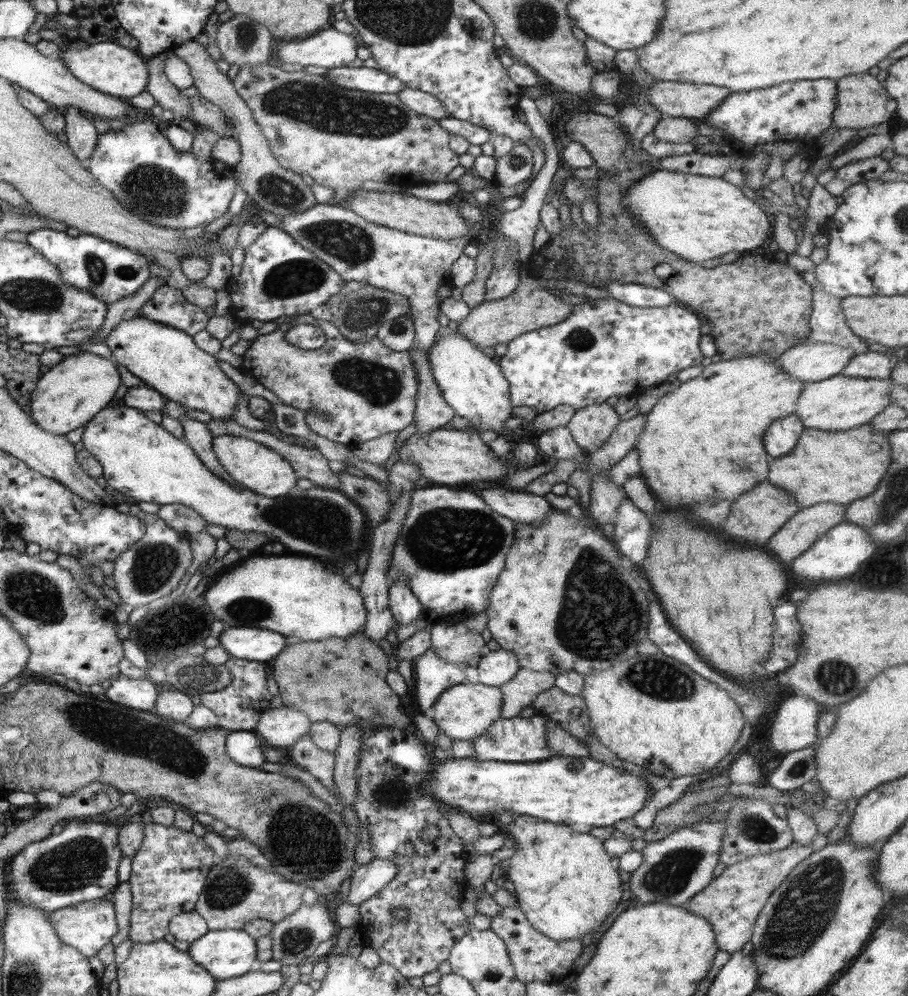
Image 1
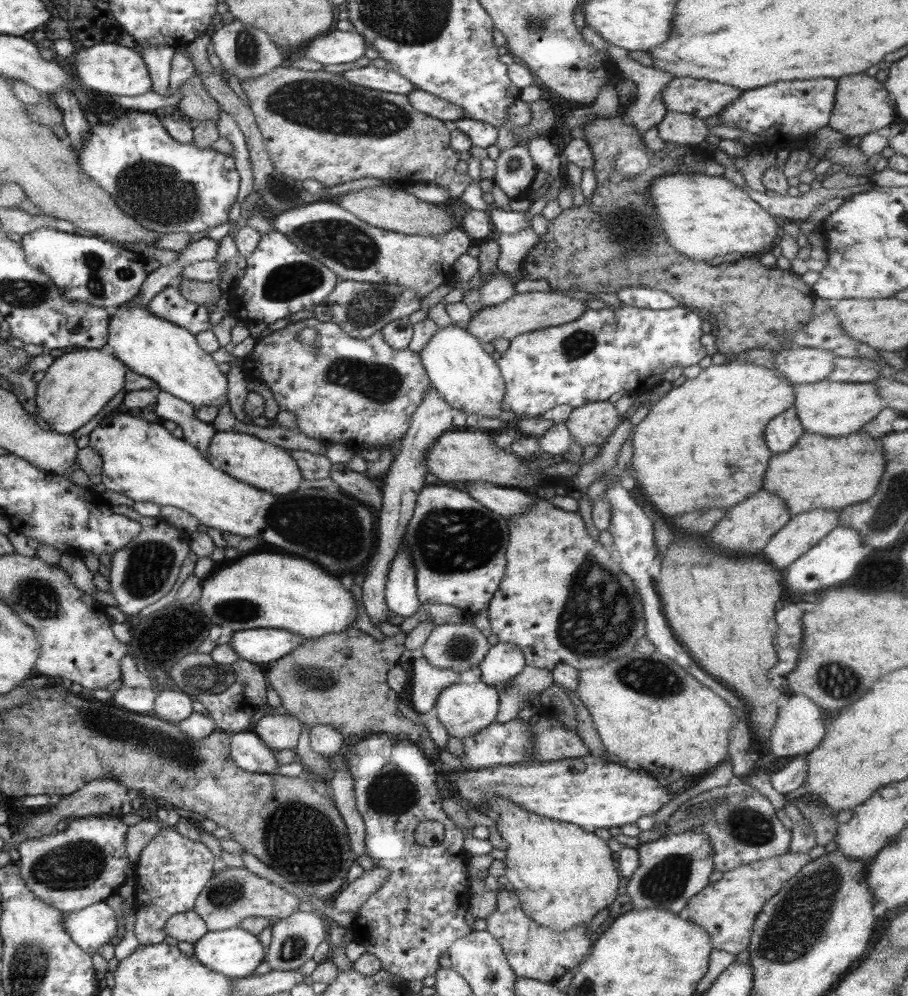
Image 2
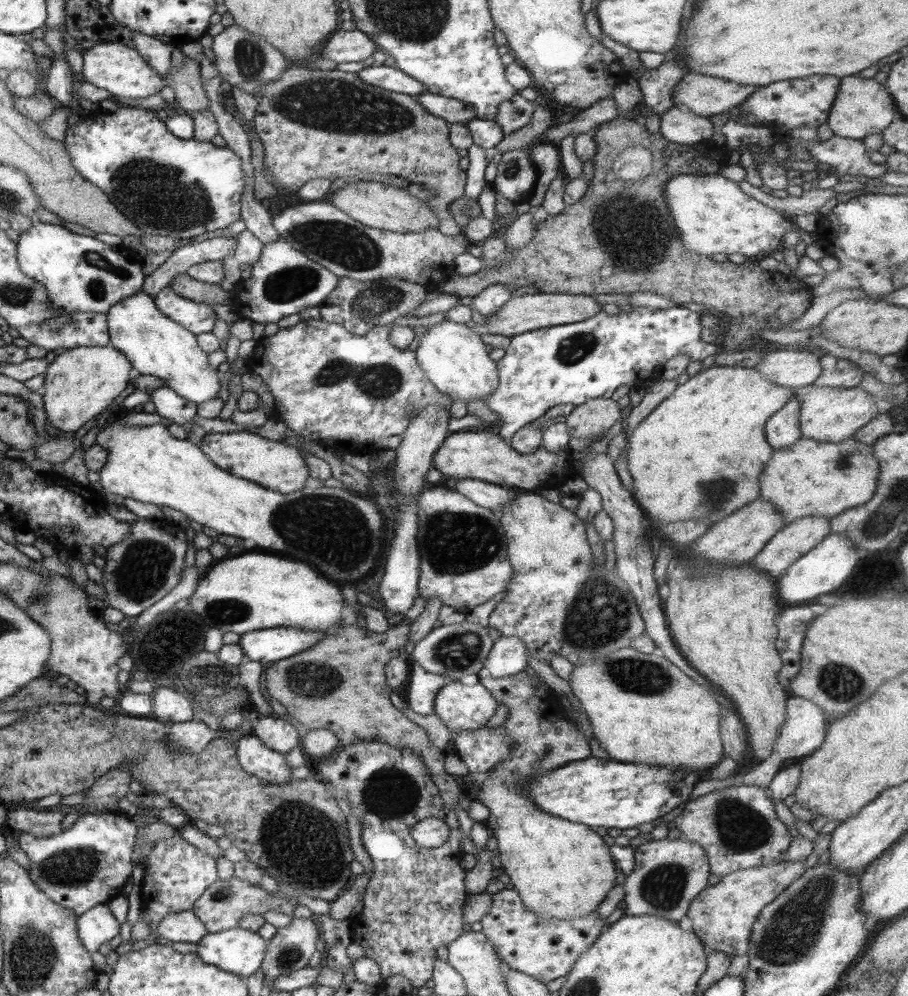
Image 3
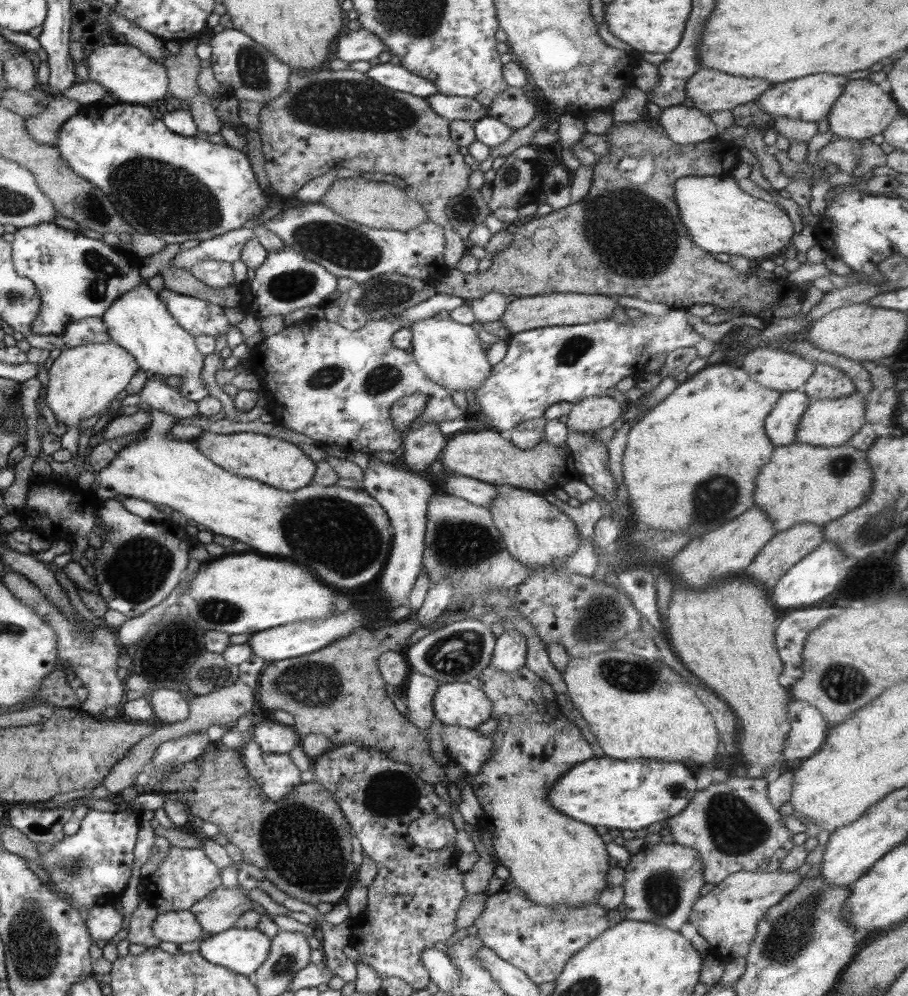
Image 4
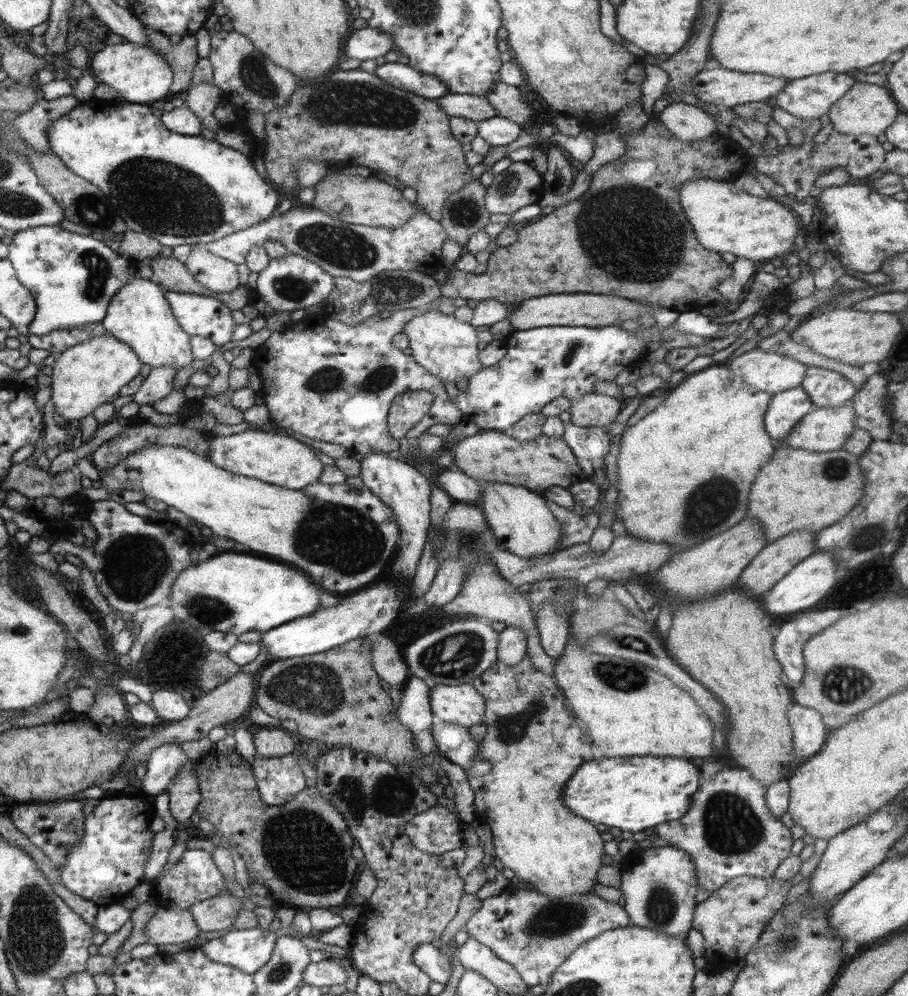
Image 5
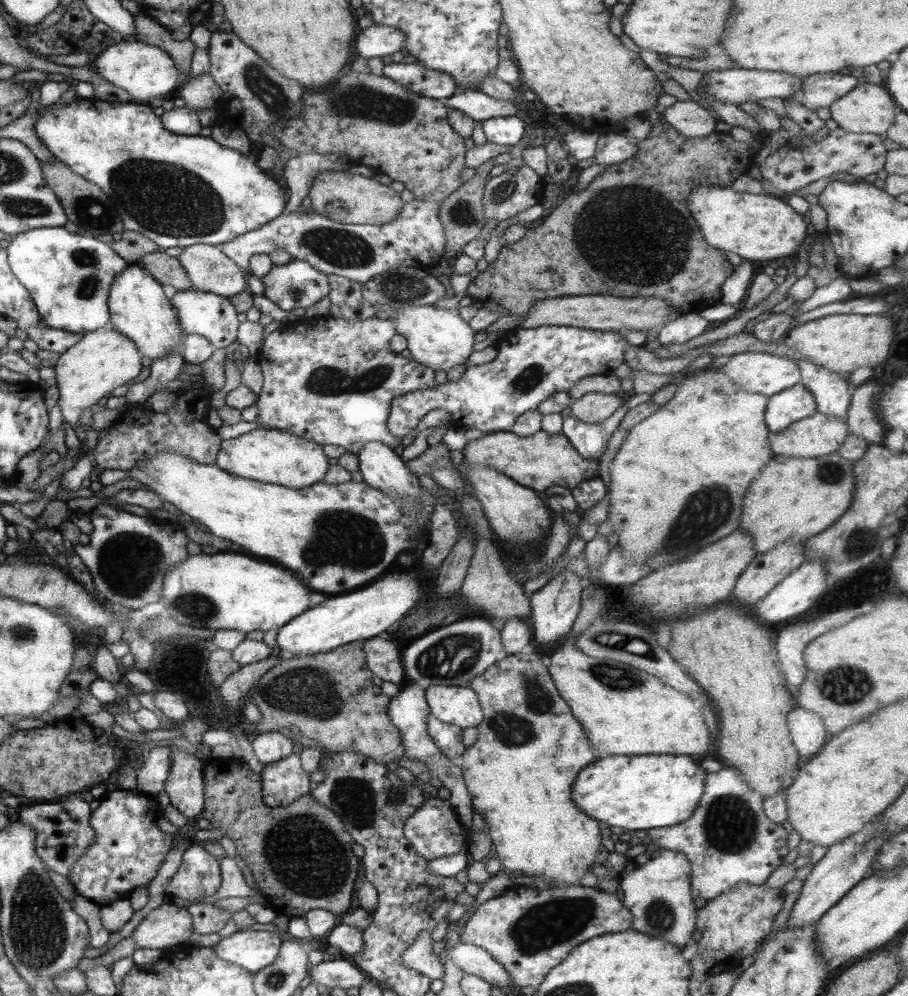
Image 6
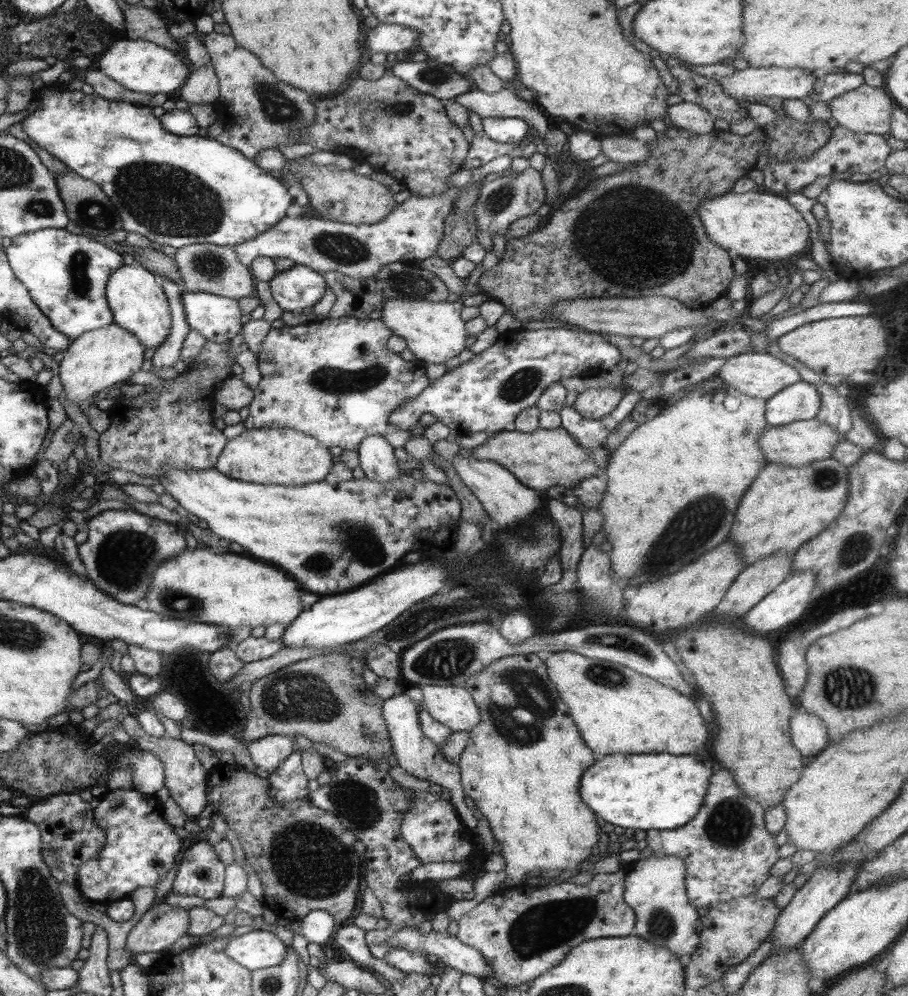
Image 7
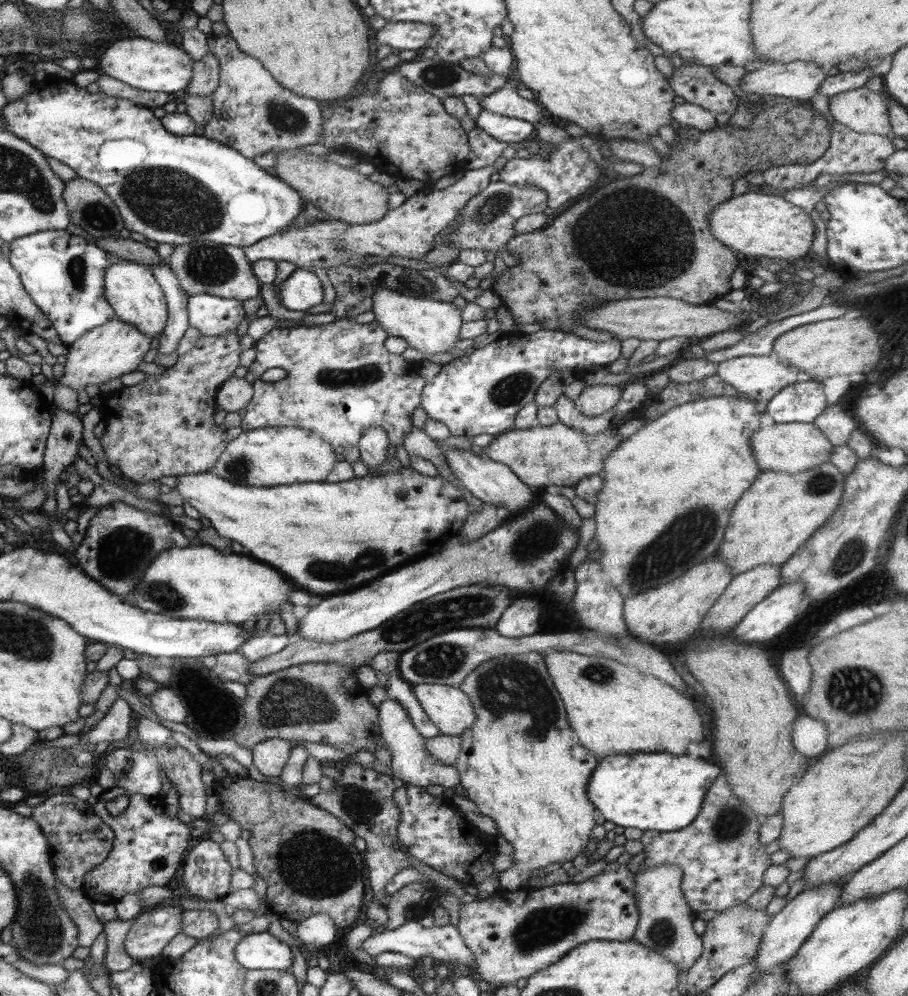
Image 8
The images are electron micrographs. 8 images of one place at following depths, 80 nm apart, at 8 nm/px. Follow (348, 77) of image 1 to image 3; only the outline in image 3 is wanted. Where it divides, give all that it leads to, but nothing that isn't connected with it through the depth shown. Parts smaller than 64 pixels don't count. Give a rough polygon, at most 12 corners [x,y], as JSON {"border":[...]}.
{"border":[[373,64],[358,78],[390,92],[424,94],[426,87],[398,67]]}

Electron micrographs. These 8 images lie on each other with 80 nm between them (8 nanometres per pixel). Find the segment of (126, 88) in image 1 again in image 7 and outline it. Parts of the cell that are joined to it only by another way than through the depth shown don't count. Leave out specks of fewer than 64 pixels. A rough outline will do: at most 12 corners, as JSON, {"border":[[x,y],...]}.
{"border":[[123,38],[98,70],[128,90],[169,94],[192,72],[186,57]]}

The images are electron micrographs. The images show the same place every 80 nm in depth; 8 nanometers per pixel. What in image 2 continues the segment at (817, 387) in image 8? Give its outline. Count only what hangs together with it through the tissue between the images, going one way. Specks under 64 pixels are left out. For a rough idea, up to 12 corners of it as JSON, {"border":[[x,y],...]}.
{"border":[[789,408],[766,426],[773,455],[791,451],[805,431]]}

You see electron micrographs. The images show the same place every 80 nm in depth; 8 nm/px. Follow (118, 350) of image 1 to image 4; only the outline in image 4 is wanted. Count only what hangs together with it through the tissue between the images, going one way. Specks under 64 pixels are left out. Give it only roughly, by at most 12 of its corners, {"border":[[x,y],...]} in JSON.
{"border":[[147,283],[102,317],[110,339],[147,374],[180,376],[209,395],[205,355]]}

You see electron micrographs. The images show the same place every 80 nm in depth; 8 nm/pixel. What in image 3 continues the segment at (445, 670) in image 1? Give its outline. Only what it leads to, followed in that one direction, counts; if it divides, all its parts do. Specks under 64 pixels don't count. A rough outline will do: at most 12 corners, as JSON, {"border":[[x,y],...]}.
{"border":[[410,664],[406,706],[434,713],[435,695],[450,682]]}

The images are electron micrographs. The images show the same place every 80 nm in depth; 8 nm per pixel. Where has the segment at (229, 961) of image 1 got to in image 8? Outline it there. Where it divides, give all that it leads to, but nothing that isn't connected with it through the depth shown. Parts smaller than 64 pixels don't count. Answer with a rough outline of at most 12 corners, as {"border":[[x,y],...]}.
{"border":[[268,931],[234,948],[246,970],[291,970],[290,946]]}

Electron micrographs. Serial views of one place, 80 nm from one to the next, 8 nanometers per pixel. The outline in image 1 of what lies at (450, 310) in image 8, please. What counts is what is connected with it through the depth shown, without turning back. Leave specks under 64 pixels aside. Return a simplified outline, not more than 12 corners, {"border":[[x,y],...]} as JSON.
{"border":[[444,332],[428,348],[445,401],[499,438],[514,406],[501,366]]}

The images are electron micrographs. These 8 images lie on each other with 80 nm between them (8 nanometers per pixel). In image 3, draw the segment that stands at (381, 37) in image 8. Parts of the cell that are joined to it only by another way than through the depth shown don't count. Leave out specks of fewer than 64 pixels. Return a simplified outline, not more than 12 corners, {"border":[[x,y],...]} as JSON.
{"border":[[339,29],[318,56],[337,64],[360,62],[378,49],[362,31]]}

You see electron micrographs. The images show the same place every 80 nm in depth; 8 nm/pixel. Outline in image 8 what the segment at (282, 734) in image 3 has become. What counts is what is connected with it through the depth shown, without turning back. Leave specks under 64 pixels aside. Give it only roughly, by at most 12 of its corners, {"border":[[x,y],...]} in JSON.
{"border":[[269,738],[252,748],[253,764],[278,776],[294,743]]}

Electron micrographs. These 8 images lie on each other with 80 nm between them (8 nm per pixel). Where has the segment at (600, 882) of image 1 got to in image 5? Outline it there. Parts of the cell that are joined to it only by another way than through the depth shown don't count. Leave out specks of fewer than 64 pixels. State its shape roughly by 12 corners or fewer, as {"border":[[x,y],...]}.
{"border":[[526,655],[473,680],[466,768],[496,858],[547,898],[593,892],[594,823],[561,799],[592,740]]}

